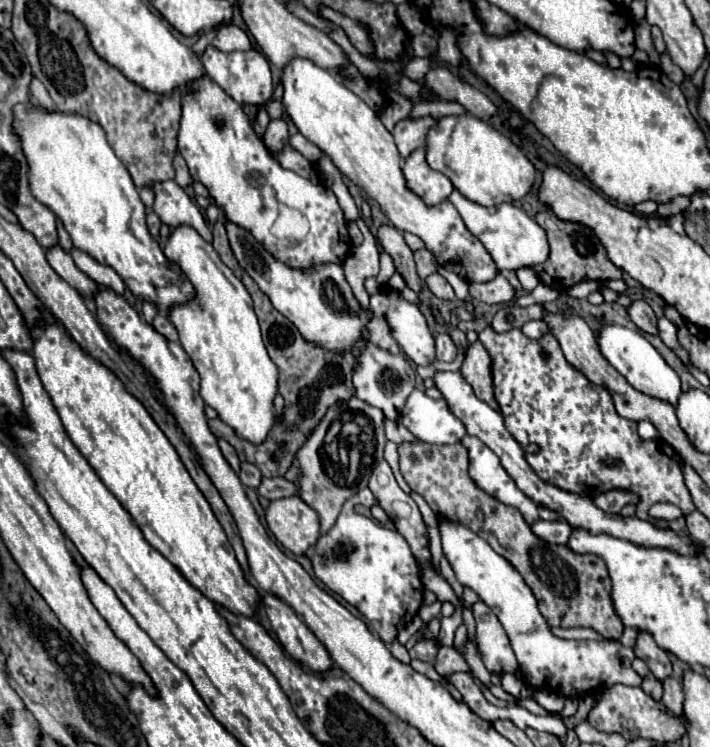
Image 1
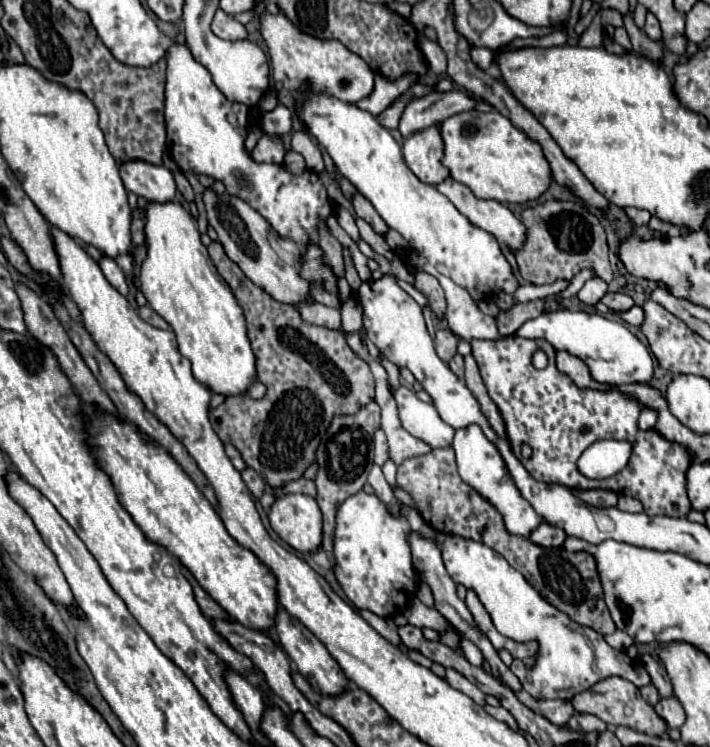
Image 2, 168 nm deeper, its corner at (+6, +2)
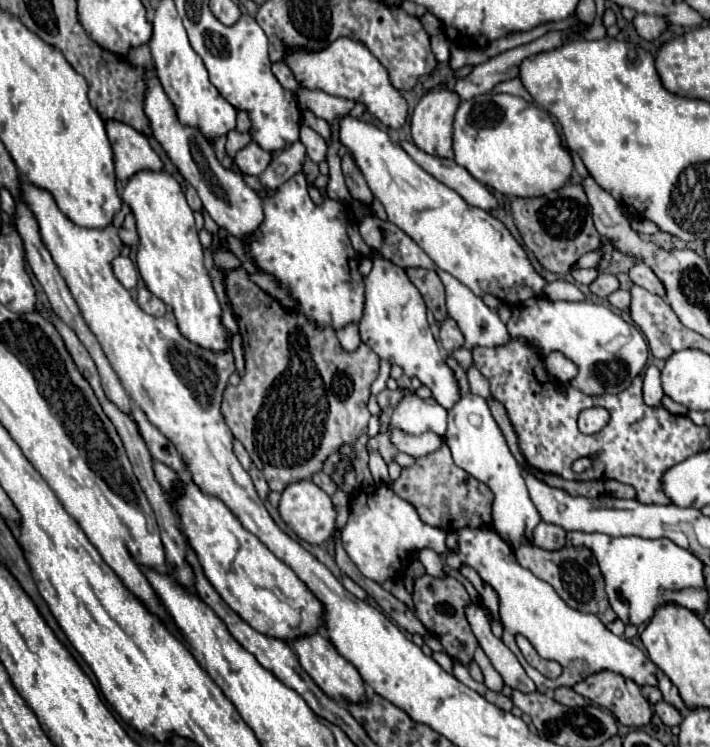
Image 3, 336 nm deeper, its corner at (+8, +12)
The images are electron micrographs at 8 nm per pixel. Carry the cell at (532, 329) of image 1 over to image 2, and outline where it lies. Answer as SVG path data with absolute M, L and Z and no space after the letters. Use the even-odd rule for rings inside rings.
M558 310L558 312L542 312L538 318L524 322L516 334L520 338L544 338L548 340L554 350L566 350L572 356L586 362L590 374L596 382L606 386L620 386L620 384L644 384L654 374L654 364L648 348L620 322L608 320L600 314L586 314L586 312L572 312L572 310Z

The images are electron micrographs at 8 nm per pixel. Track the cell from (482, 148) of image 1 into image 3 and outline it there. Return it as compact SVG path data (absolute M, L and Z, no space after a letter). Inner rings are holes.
M484 94L460 102L454 116L454 162L496 192L522 198L544 196L562 188L574 170L570 154L560 146L550 114L510 94Z

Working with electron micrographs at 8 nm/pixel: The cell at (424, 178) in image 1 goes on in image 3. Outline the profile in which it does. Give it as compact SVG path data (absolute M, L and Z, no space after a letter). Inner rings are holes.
M436 88L422 96L412 112L410 132L414 144L438 158L454 158L452 154L452 116L460 98L448 88Z

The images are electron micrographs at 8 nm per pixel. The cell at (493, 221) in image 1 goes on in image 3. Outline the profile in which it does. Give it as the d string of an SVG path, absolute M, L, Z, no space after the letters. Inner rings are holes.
M402 142L400 146L410 154L410 158L416 164L420 164L430 176L434 176L442 184L446 184L448 188L458 192L470 206L476 206L476 208L482 208L482 210L500 208L494 194L484 184L474 180L470 176L470 172L466 168L458 166L454 160L444 160L444 158L422 154L412 142Z

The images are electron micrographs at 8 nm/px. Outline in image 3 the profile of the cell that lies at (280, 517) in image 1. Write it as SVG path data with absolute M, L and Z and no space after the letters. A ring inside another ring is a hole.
M302 480L302 482L290 484L282 492L278 512L280 512L280 518L286 522L286 526L298 538L302 538L310 544L324 544L332 536L332 524L336 518L336 512L332 508L332 500L324 490L316 488L316 484L312 484L312 480Z

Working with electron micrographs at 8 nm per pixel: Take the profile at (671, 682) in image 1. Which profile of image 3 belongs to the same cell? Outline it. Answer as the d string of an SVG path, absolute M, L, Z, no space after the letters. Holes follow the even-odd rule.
M658 702L658 704L654 704L654 710L656 710L656 714L660 716L660 720L666 724L666 726L676 726L676 724L680 724L682 722L682 714L672 706L672 704L668 704L668 702Z

